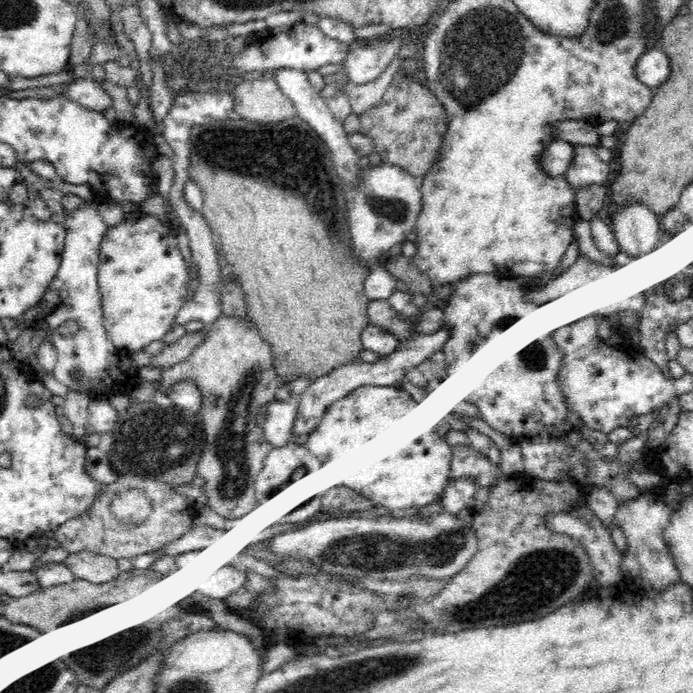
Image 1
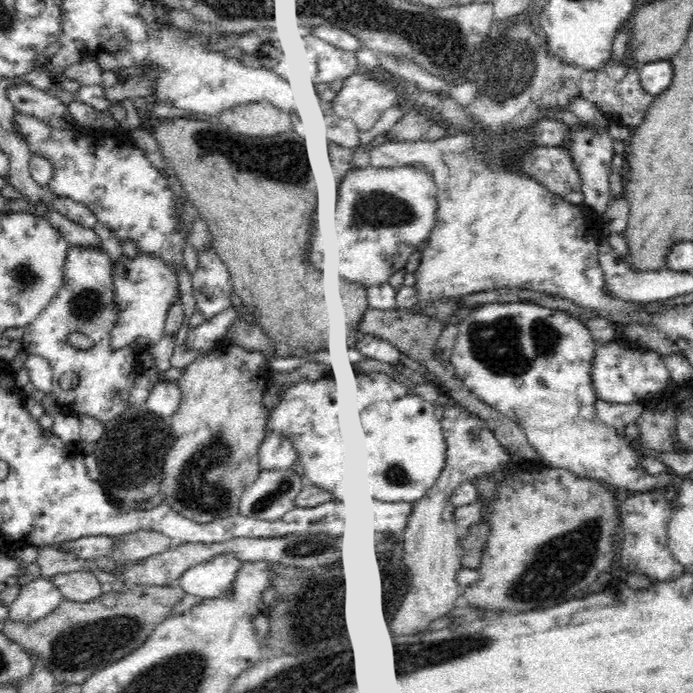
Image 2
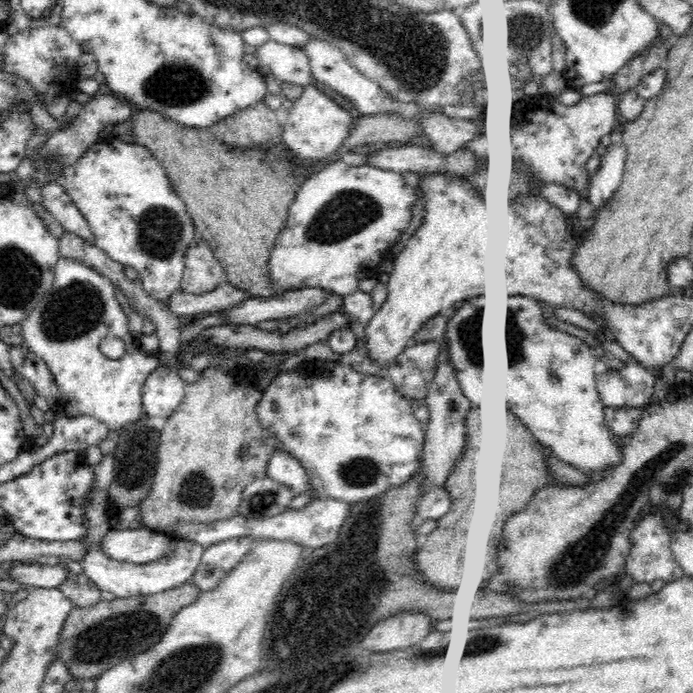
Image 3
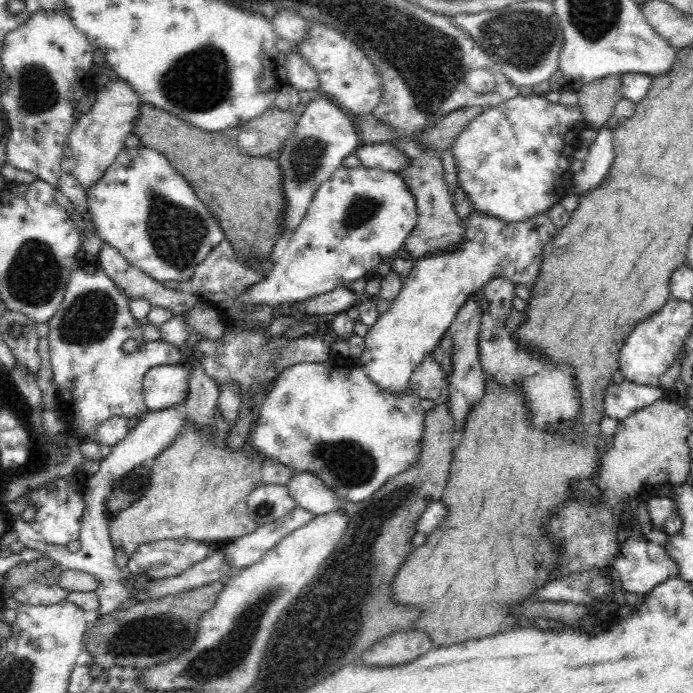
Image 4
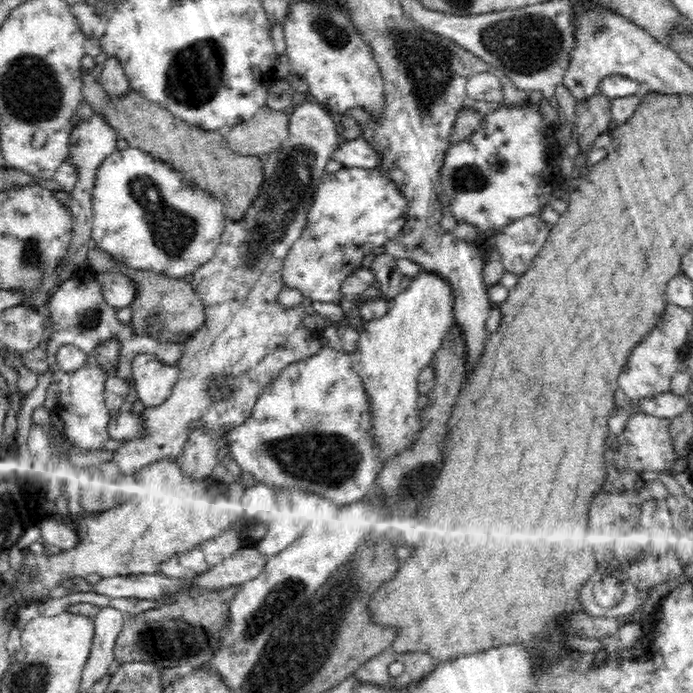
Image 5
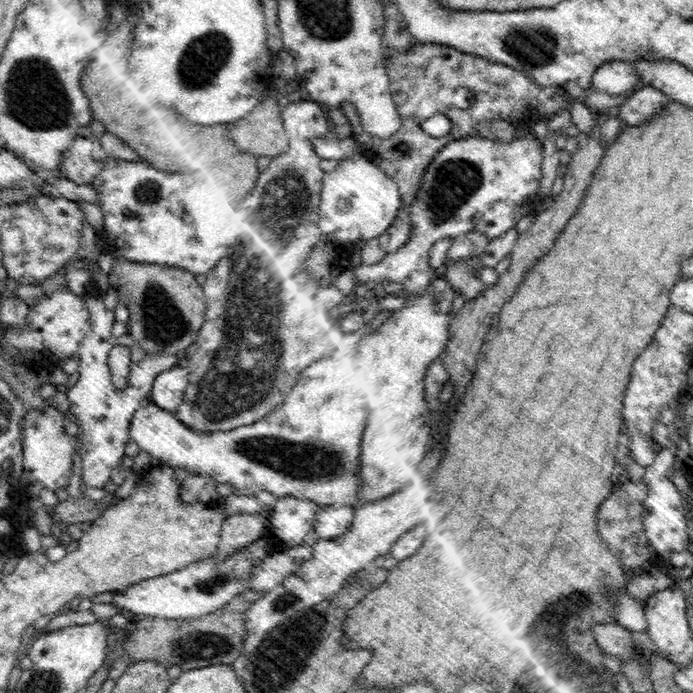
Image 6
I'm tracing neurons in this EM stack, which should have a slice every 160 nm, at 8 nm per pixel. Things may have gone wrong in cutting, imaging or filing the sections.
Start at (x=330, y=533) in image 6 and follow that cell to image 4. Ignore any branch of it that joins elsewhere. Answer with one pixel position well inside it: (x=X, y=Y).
(x=308, y=492)

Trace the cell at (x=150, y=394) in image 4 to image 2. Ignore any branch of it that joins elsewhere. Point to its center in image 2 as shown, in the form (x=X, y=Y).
(x=164, y=400)

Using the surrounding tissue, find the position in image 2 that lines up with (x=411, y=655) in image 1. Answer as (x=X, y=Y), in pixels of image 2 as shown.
(x=425, y=644)

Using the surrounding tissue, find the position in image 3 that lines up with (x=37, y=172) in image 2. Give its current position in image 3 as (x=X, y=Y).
(x=32, y=169)

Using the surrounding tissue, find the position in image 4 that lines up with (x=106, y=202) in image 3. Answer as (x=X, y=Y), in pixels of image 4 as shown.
(x=125, y=203)

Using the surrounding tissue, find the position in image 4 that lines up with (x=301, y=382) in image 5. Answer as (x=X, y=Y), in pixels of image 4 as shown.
(x=306, y=383)

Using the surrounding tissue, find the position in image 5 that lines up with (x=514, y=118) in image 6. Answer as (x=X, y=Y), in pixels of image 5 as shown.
(x=512, y=121)

